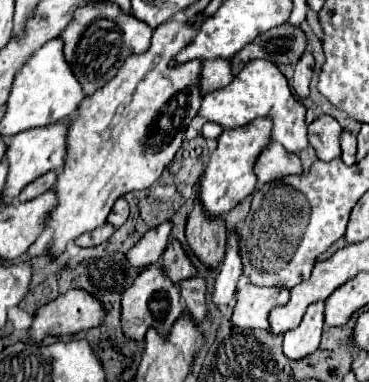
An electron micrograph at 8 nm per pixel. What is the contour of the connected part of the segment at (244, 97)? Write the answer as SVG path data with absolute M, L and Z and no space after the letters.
M270 60L250 62L228 86L206 94L198 114L224 128L246 126L248 122L256 120L260 116L270 116L274 120L272 142L282 144L292 154L296 154L308 146L306 108L292 96L286 76Z

